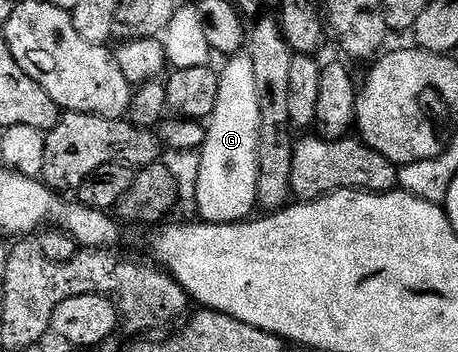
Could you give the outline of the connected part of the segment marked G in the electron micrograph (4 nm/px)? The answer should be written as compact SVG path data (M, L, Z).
M234 54L225 61L226 65L220 68L218 78L218 97L216 98L216 106L213 114L208 118L205 125L206 140L200 149L202 157L198 160L198 181L194 184L194 200L198 203L198 212L203 221L207 224L237 224L249 217L253 208L259 207L258 195L256 194L256 178L258 177L258 139L260 138L260 98L256 98L256 73L252 70L252 62L249 55Z

